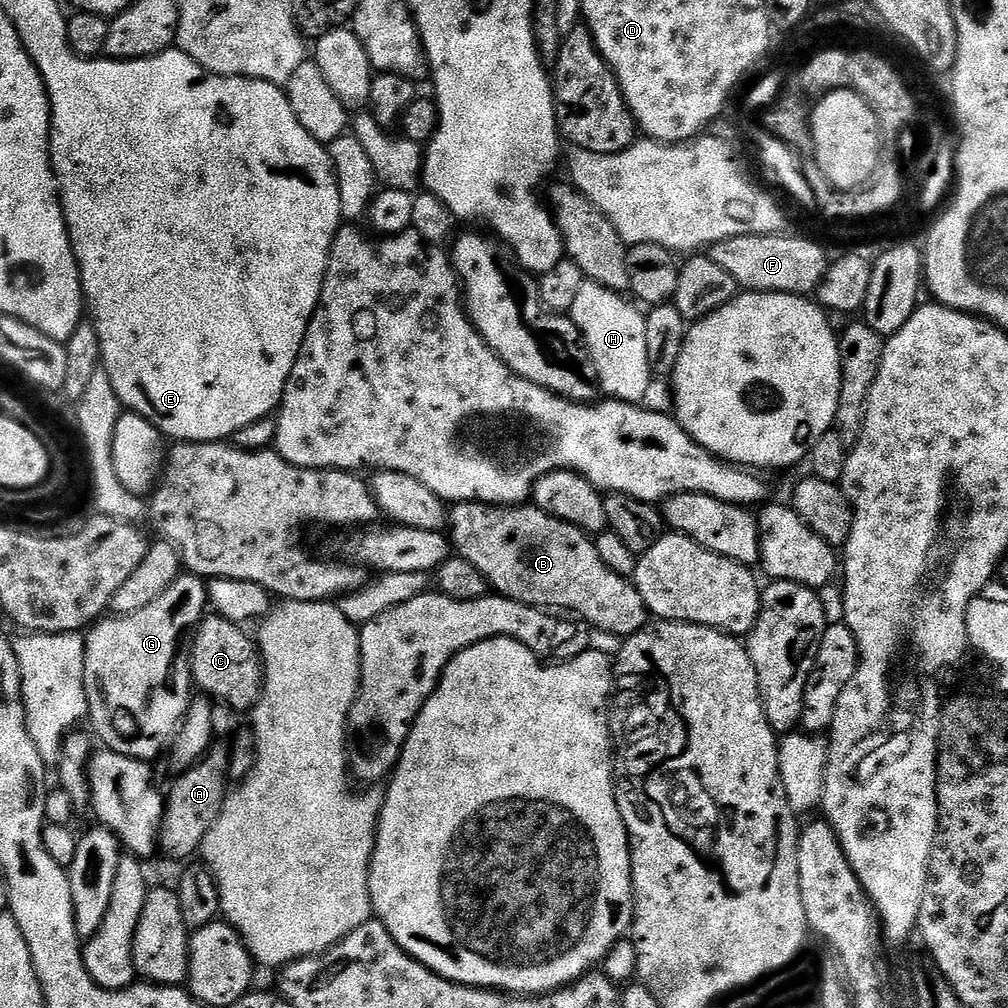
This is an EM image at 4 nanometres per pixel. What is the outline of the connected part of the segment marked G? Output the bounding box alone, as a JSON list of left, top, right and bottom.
[84,574,209,762]

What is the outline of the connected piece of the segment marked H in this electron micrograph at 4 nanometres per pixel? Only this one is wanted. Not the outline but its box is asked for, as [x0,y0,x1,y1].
[570,282,654,404]

